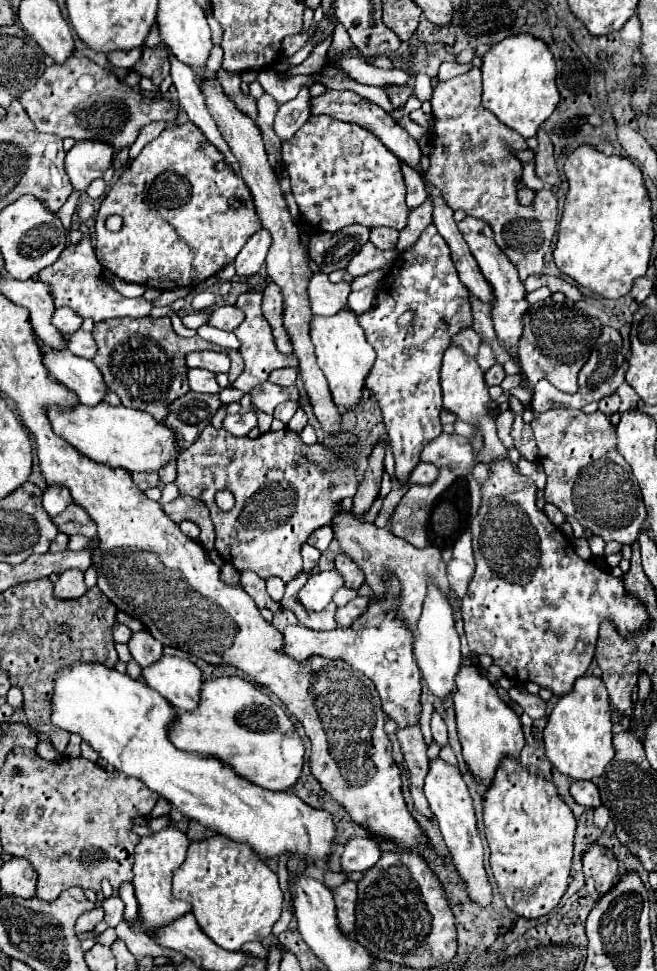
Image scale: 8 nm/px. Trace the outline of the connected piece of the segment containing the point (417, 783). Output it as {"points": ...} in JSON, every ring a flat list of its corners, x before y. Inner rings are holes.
{"points":[[416,723,416,725,410,725,410,727,398,729,396,737,398,737,400,749,402,749,406,767,410,771,410,793,412,793,412,799,414,799,414,807,422,815,432,817,432,811,428,809,428,801,426,801,424,791,422,791,424,777,428,773,428,757,426,757,426,743,424,743,424,737,422,737,420,725]]}

